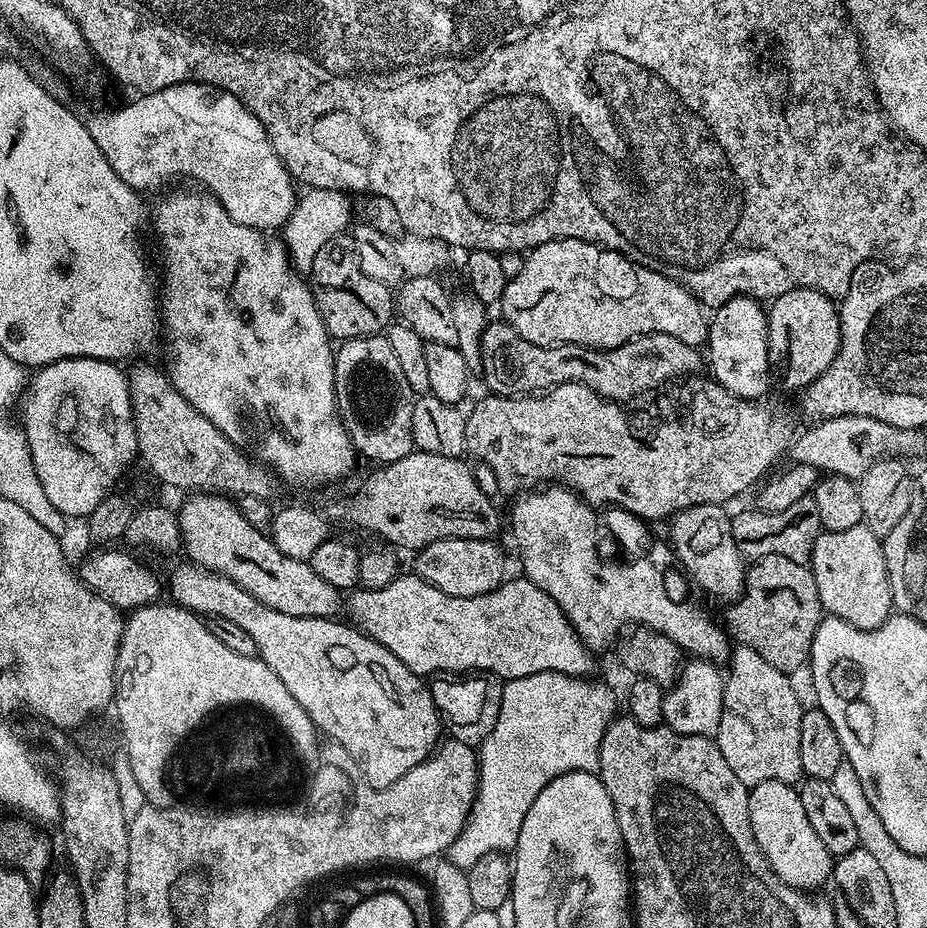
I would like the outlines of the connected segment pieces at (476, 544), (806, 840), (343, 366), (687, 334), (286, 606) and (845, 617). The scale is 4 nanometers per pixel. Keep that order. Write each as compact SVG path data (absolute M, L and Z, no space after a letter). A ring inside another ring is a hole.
M450 538L439 540L415 553L415 575L430 586L438 586L451 596L481 596L493 592L505 579L504 556L495 539L475 540L474 538Z
M771 780L751 785L748 801L750 826L770 870L774 870L782 882L801 890L820 890L816 888L829 883L834 857L826 850L826 846L822 846L818 833L810 827L806 810L802 810L799 791L786 782Z
M387 335L359 336L343 341L334 355L336 410L344 419L344 429L348 431L352 447L363 459L365 456L368 460L376 460L372 462L377 465L398 462L398 458L413 452L411 419L417 397L402 374ZM355 416L364 420L352 420Z
M551 240L531 249L524 256L522 270L509 279L498 302L499 308L504 315L501 316L503 323L509 324L517 334L535 346L576 344L606 349L618 347L636 336L657 332L699 349L708 339L709 317L705 305L688 288L669 276L663 276L655 268L636 264L620 252L605 250L599 244L585 240Z
M193 492L183 498L184 505L178 508L180 539L183 555L188 555L185 557L191 563L230 578L230 582L242 586L246 594L254 594L258 602L270 606L270 610L278 610L278 614L298 618L332 618L339 608L341 611L341 589L330 586L330 582L322 582L308 560L282 554L270 535L250 526L239 507L227 495Z
M864 524L850 526L850 530L821 531L814 542L810 567L827 615L837 616L842 622L850 622L850 626L867 632L882 626L893 615L884 546L881 537Z

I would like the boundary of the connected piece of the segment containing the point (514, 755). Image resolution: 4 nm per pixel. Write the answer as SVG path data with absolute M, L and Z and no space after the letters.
M543 672L505 683L498 722L478 746L476 796L464 828L446 851L448 862L467 870L484 855L511 853L534 798L551 780L567 772L599 769L602 734L618 709L615 694L606 685L590 681L561 672Z

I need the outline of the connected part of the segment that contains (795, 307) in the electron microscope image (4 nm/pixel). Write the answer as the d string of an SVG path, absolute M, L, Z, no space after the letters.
M813 288L786 290L786 294L776 297L766 308L768 314L768 367L771 375L784 388L803 390L810 386L828 369L830 362L840 349L840 310L833 297Z

